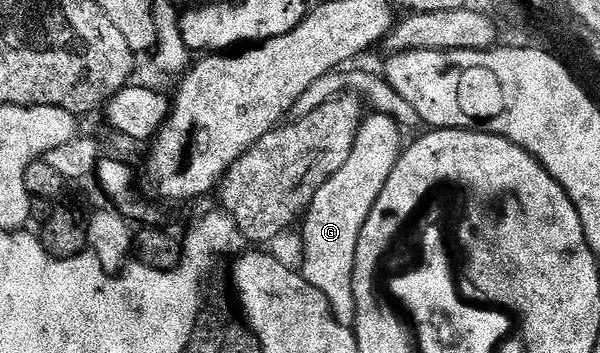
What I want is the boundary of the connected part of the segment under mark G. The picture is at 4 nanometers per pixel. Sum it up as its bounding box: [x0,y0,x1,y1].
[300,72,423,314]

